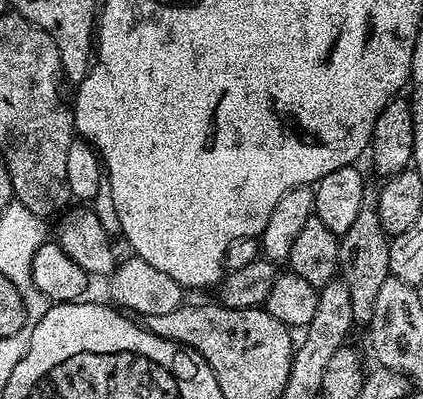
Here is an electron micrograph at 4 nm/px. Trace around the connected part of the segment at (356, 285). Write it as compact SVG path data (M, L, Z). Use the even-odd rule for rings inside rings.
M366 187L363 191L363 203L359 207L359 215L355 215L355 223L340 234L339 240L339 277L353 292L353 320L367 323L373 318L373 300L379 295L379 287L391 276L389 272L390 238L379 223L377 210L378 190Z

